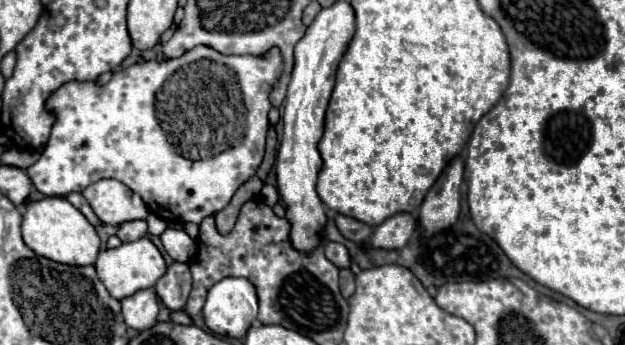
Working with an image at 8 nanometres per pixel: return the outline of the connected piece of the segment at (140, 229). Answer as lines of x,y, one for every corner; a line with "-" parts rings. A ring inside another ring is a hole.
128,221
128,223
122,223
118,227
118,233
116,235
118,235
118,239
122,243
128,243
128,241
136,241
136,239
144,237
146,231
148,231
146,221

